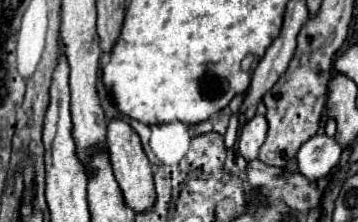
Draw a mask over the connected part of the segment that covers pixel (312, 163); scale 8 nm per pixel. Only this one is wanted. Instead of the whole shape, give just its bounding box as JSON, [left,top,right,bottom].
[298,136,342,180]

